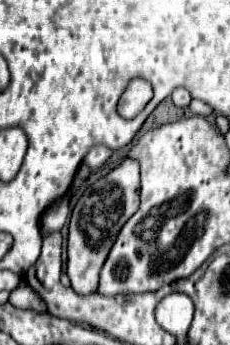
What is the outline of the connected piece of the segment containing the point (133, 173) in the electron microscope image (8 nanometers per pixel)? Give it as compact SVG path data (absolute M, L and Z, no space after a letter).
M124 157L124 161L112 169L108 175L92 183L84 195L78 199L68 233L68 277L72 281L72 289L76 293L88 295L96 291L98 273L110 245L114 245L118 231L122 225L136 213L140 193L140 165L132 157Z

